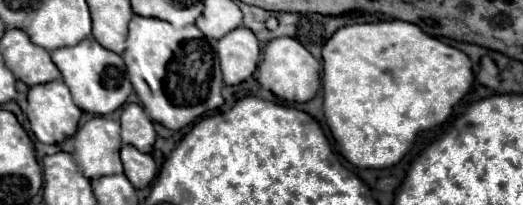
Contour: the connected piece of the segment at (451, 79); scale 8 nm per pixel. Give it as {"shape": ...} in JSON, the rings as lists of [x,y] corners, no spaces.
{"shape":[[[406,21],[348,25],[338,29],[322,49],[324,115],[340,153],[356,167],[386,169],[396,165],[414,145],[420,131],[442,125],[454,105],[468,93],[474,73],[466,53],[450,47]]]}

